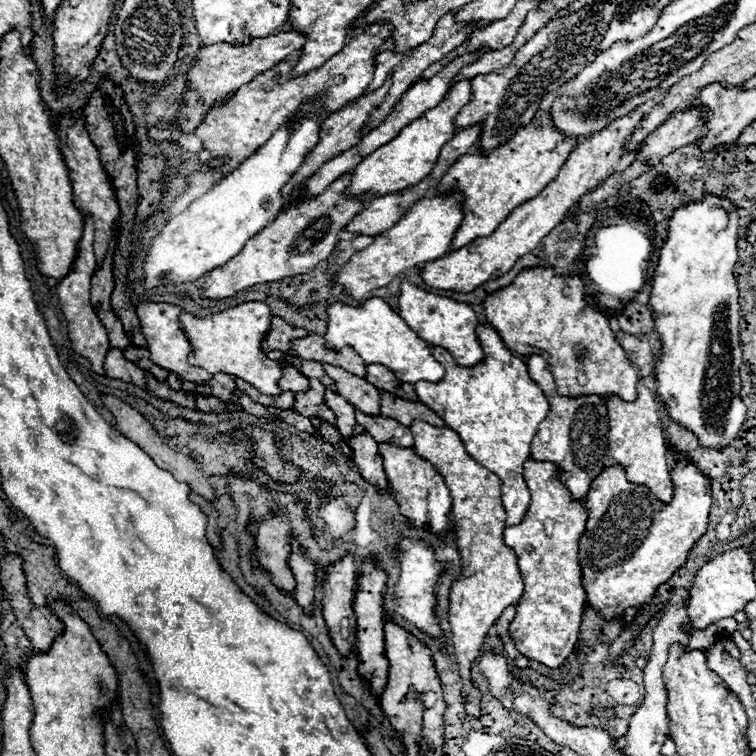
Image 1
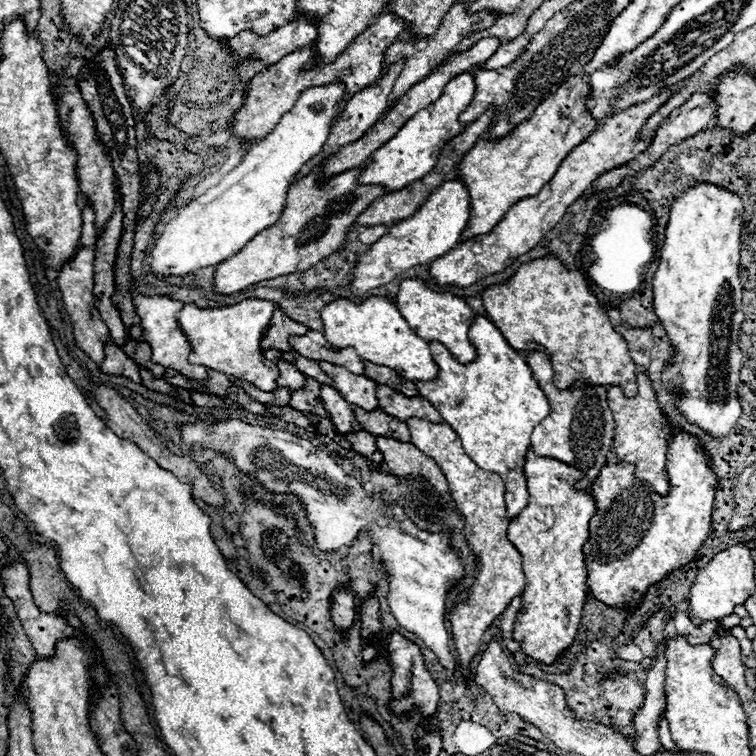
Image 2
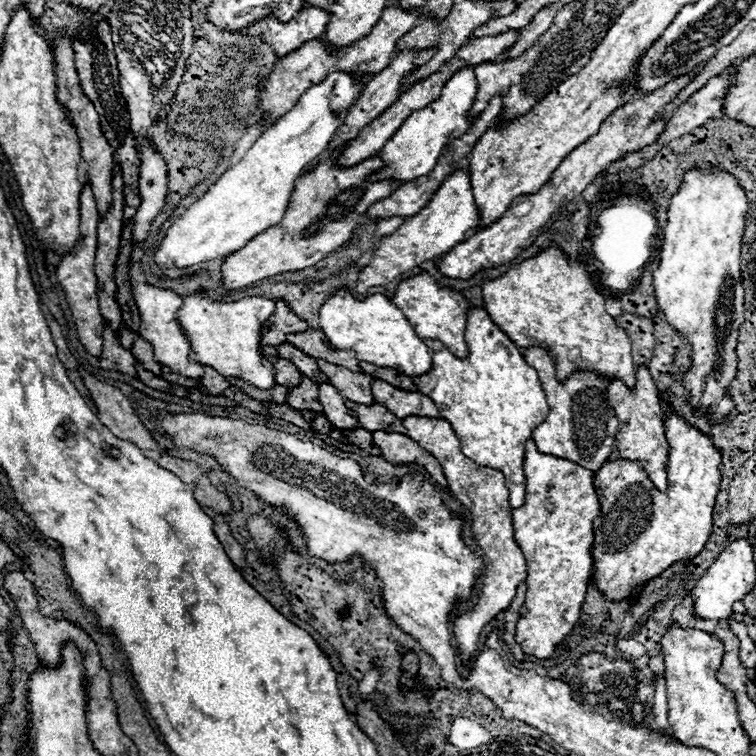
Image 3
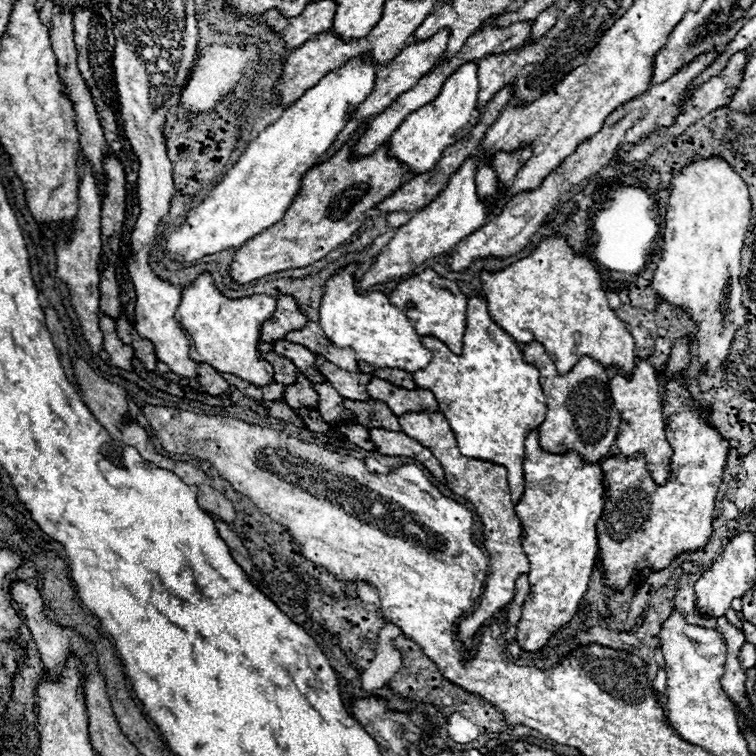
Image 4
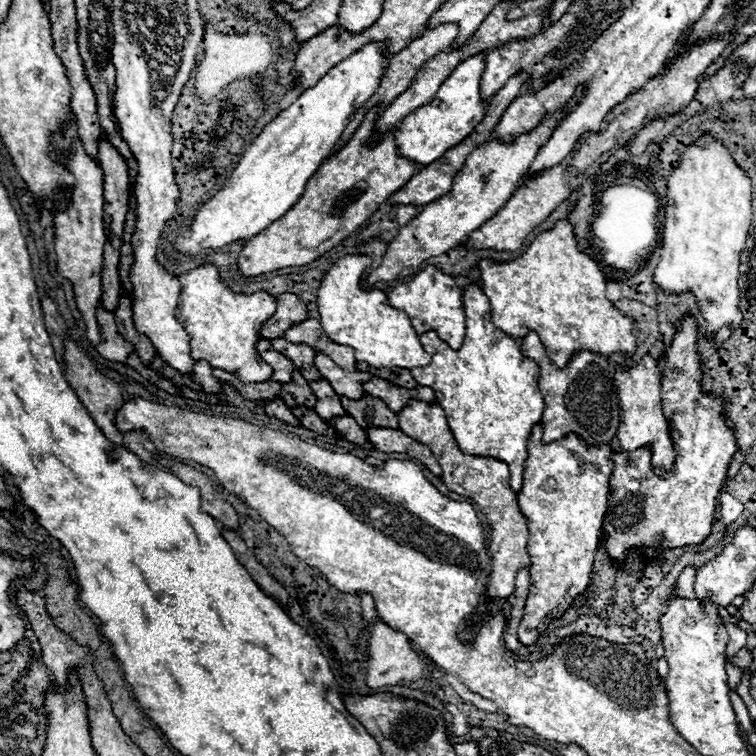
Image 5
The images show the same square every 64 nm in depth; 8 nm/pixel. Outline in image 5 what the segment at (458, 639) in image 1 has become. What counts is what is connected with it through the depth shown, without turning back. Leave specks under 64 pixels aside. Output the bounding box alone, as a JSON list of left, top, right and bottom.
[396,400,530,598]

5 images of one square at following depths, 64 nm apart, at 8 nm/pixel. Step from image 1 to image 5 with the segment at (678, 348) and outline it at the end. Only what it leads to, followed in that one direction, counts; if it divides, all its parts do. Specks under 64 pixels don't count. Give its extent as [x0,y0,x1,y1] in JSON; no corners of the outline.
[654,134,752,344]

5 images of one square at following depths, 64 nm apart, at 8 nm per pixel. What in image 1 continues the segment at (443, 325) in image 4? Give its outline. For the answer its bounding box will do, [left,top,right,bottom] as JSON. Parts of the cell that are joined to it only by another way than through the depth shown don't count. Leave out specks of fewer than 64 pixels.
[398,279,484,366]

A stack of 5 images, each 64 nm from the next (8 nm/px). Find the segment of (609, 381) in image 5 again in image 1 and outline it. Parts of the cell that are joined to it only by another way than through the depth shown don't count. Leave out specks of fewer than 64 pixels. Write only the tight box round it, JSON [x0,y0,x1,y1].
[528,354,608,498]

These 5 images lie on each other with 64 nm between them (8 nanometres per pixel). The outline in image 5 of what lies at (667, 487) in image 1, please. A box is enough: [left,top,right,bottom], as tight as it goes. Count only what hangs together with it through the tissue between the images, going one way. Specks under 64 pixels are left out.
[616,354,674,476]

